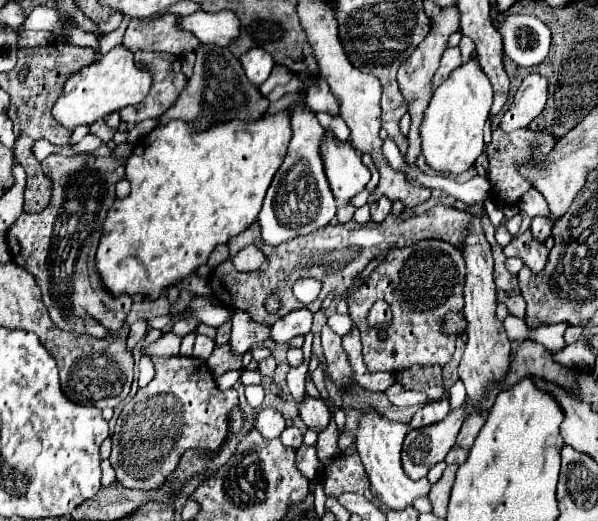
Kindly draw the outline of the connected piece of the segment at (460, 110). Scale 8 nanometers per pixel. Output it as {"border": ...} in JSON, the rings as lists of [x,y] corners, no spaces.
{"border":[[[475,53],[467,63],[459,65],[441,87],[435,89],[421,125],[421,147],[423,157],[433,169],[451,173],[467,171],[475,159],[483,153],[483,127],[493,105],[493,89],[489,77],[481,71]]]}

